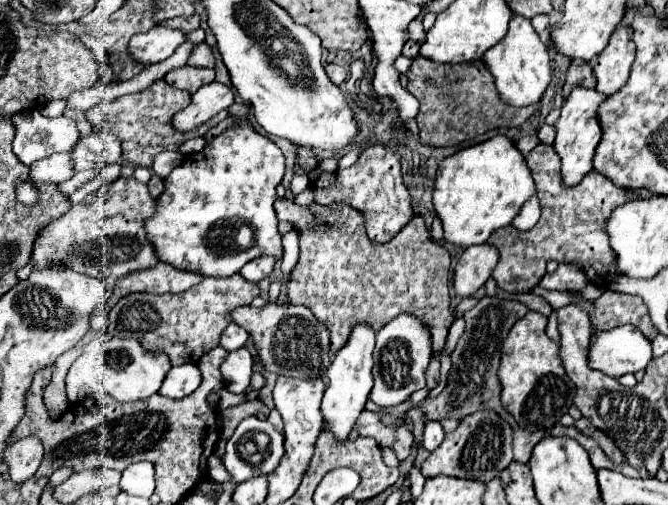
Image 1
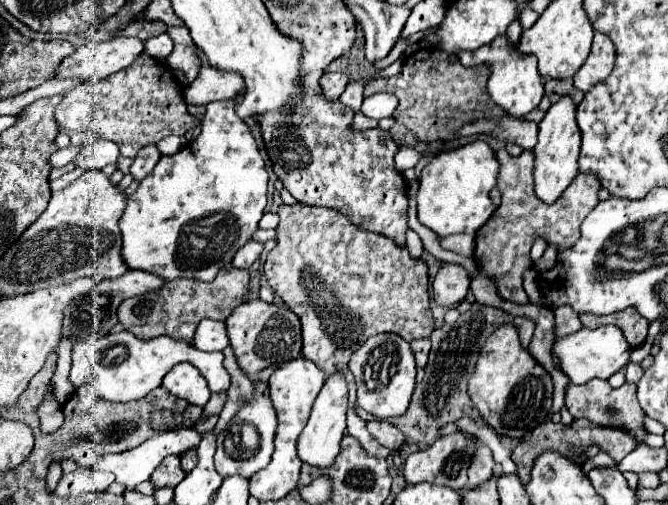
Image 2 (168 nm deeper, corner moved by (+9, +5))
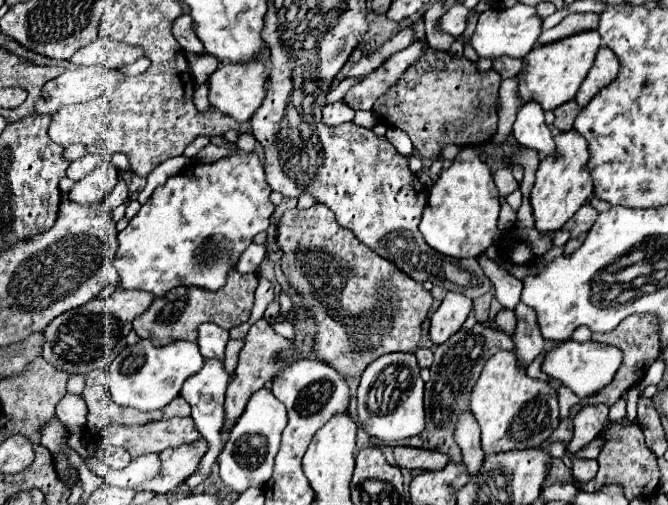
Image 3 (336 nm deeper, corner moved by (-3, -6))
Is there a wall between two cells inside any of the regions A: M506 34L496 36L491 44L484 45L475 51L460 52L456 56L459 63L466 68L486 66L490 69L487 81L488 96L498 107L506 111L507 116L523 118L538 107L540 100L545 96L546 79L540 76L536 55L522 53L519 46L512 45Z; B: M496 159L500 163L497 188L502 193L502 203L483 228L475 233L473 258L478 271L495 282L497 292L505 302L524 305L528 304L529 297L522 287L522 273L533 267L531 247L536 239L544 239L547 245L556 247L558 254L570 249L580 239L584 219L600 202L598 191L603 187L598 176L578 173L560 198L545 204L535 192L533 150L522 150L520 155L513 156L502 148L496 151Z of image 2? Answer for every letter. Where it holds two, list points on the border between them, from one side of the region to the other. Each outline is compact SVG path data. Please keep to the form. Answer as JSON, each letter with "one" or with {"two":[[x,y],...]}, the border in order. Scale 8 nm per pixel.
{"A":"one","B":"one"}

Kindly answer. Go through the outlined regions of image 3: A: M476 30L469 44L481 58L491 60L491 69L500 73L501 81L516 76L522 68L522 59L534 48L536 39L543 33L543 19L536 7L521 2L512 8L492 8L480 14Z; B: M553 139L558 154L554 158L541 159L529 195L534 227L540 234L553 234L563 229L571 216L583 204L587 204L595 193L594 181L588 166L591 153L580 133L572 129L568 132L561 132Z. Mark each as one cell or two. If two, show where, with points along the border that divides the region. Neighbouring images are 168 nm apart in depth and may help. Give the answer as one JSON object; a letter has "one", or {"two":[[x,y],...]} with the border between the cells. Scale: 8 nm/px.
{"A":{"two":[[521,59],[502,55],[495,57],[491,61]]},"B":"one"}

